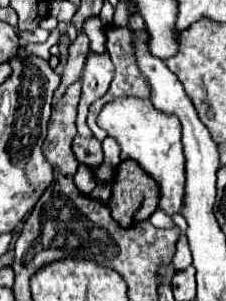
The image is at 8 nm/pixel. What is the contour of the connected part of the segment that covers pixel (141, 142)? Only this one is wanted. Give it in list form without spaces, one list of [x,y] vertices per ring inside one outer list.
[[[118,98],[108,102],[98,114],[98,126],[120,146],[120,160],[134,160],[148,176],[158,182],[158,210],[174,216],[182,208],[184,198],[184,152],[180,142],[180,120],[154,110],[148,98]]]

